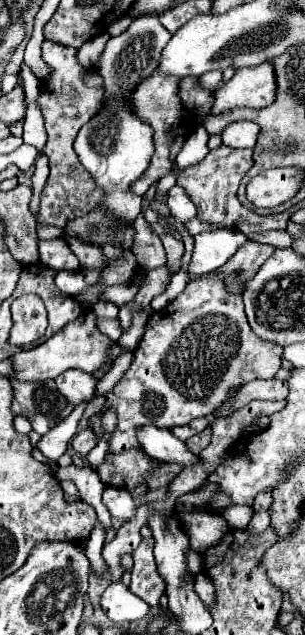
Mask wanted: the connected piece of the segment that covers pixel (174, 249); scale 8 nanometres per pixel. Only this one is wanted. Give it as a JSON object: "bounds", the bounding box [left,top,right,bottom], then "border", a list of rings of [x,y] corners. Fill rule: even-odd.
{"bounds":[160,235,184,269],"border":[[[160,235],[162,243],[164,243],[164,249],[166,249],[166,257],[168,257],[168,267],[170,269],[178,269],[178,263],[180,263],[180,257],[184,255],[184,243],[182,239],[178,237],[172,237],[172,235]]]}

